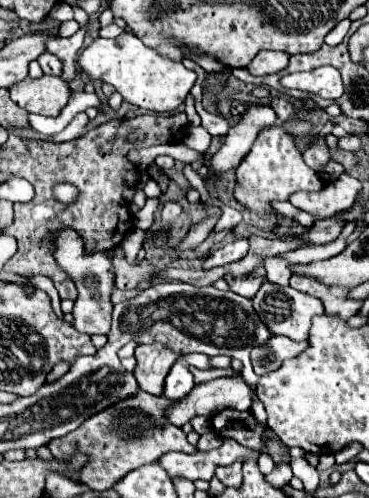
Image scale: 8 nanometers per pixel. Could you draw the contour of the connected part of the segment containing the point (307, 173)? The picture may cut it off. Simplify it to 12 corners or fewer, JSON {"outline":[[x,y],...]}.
{"outline":[[281,126],[257,137],[233,197],[279,223],[271,205],[327,181],[305,165]]}

